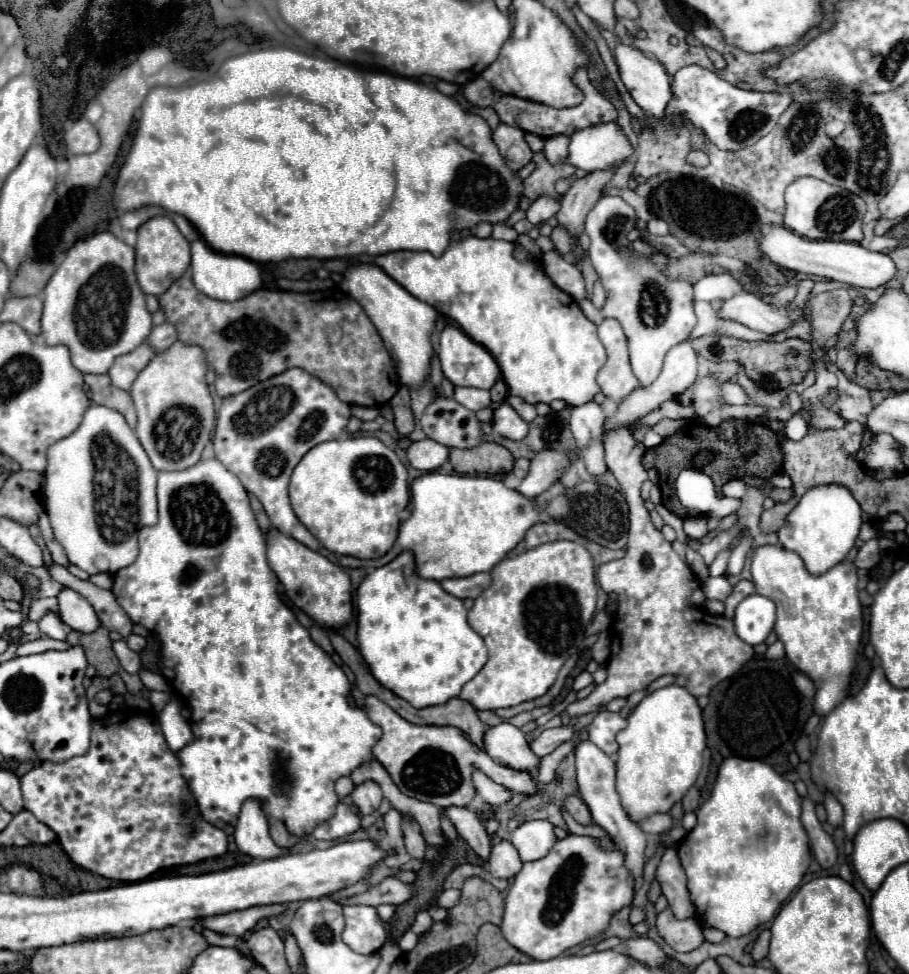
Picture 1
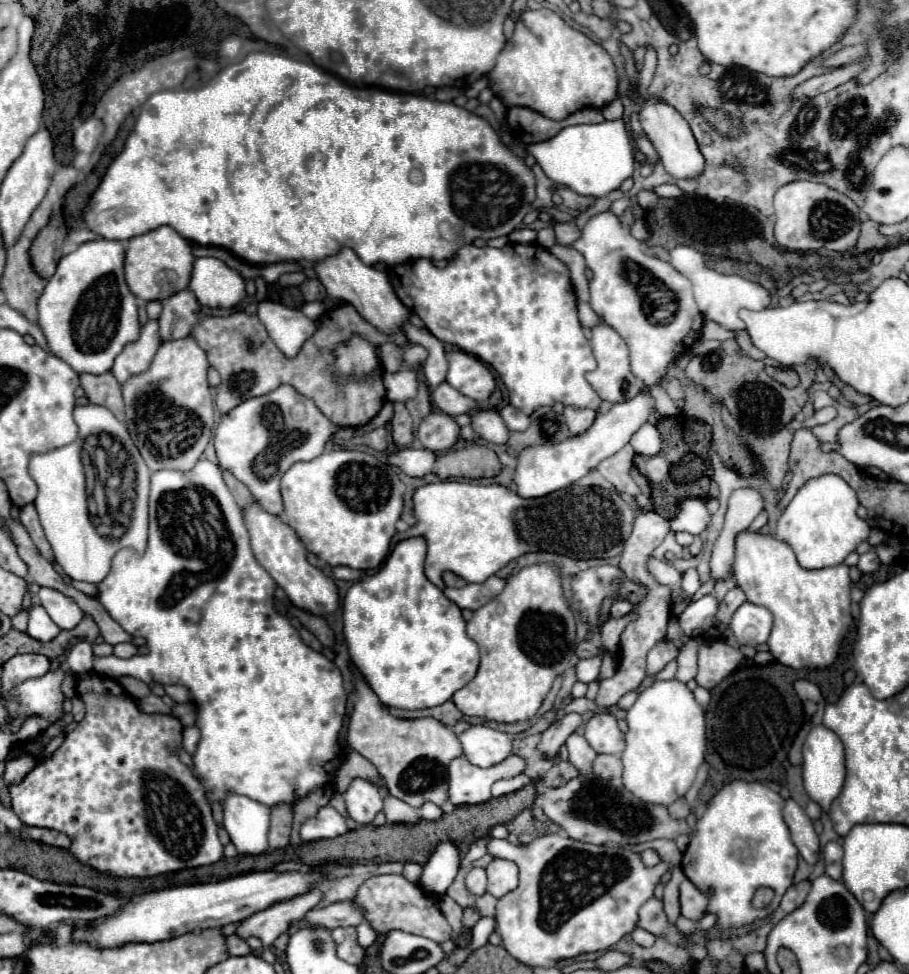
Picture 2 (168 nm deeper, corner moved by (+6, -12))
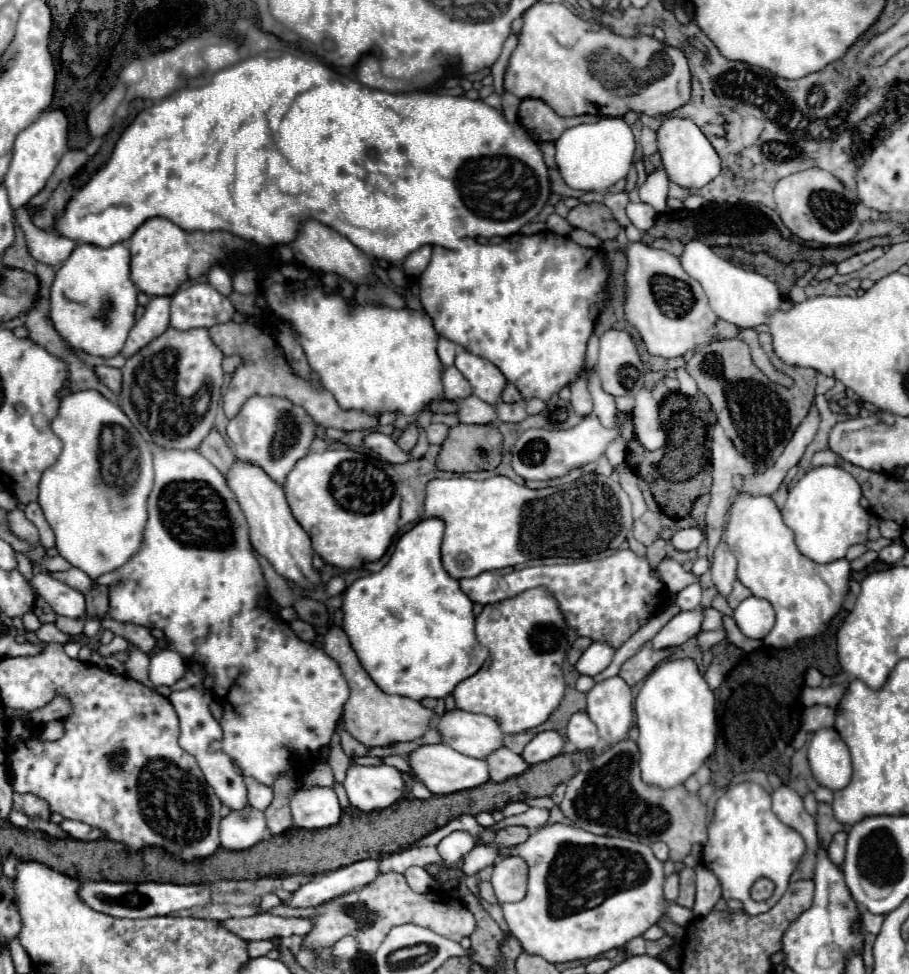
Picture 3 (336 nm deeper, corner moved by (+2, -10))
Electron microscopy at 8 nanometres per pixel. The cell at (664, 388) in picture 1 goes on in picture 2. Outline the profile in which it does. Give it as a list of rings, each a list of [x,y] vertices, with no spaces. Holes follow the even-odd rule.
[[[643,390],[631,400],[613,404],[613,408],[607,414],[597,414],[589,432],[581,436],[567,438],[559,444],[543,444],[543,446],[525,448],[519,456],[519,464],[515,470],[517,494],[521,498],[541,498],[551,492],[569,488],[573,482],[583,478],[589,470],[597,468],[601,460],[619,452],[631,440],[631,436],[649,420],[653,412],[655,412],[655,398],[651,396],[649,390]]]

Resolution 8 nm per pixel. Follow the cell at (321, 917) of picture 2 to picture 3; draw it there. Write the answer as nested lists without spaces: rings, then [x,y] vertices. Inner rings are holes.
[[[269,912],[249,918],[227,918],[221,920],[219,924],[247,942],[283,938],[291,934],[305,936],[311,930],[309,918],[283,918],[283,916],[273,916]]]

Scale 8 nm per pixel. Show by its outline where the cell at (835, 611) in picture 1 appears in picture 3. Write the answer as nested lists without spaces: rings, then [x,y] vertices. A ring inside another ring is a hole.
[[[739,492],[731,498],[725,522],[725,544],[737,558],[737,578],[753,596],[769,600],[775,608],[777,622],[763,640],[767,646],[795,646],[801,638],[819,634],[841,610],[843,596],[849,590],[849,560],[841,558],[829,564],[817,564],[803,556],[771,496]]]

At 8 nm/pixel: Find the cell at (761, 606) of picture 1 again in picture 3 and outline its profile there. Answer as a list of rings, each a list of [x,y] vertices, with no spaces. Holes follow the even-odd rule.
[[[749,596],[745,602],[741,602],[735,608],[733,618],[739,630],[755,640],[763,640],[775,624],[773,606],[765,598],[757,598],[757,596]]]

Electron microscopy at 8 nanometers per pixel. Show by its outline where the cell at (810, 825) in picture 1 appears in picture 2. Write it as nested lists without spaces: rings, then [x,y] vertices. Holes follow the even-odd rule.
[[[787,800],[783,816],[785,816],[785,822],[791,830],[791,840],[797,846],[803,860],[811,866],[817,864],[817,860],[819,860],[819,838],[813,830],[813,822],[807,818],[805,810],[795,800]]]

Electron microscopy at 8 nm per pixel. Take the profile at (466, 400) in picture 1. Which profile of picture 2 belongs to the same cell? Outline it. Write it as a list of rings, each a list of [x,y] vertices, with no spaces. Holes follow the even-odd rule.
[[[447,382],[439,384],[433,392],[431,392],[431,400],[433,404],[443,410],[449,416],[461,416],[461,414],[469,414],[471,410],[479,408],[477,400],[469,400],[467,396],[461,396],[455,388],[449,388]]]

